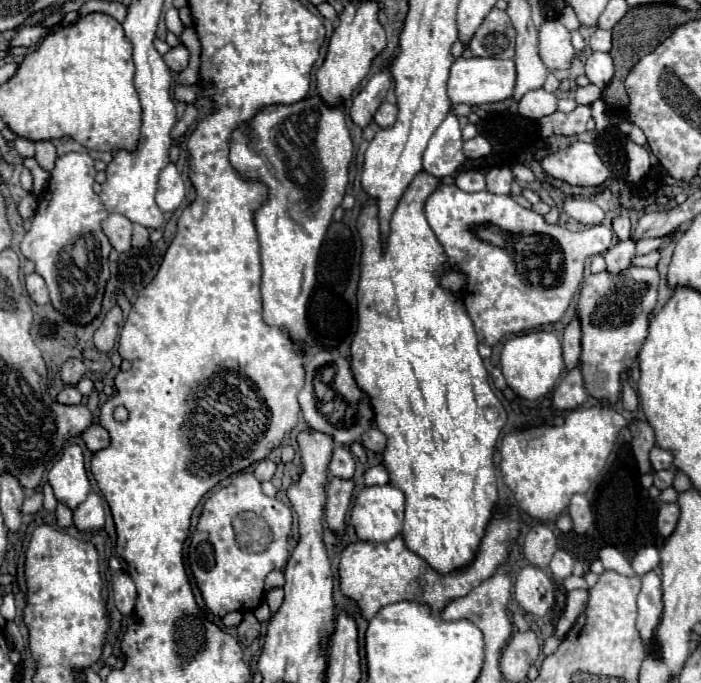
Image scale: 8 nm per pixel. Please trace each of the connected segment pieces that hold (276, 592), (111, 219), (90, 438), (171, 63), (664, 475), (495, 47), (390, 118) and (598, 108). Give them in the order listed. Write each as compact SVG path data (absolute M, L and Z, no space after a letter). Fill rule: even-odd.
M280 587L272 589L272 591L266 595L266 603L268 603L268 607L270 607L270 611L272 611L272 613L276 613L276 611L280 609L282 601L284 601L284 591L282 591Z
M108 215L102 221L102 231L108 237L110 245L124 253L130 249L130 235L132 235L132 223L128 219L124 219L124 215Z
M94 423L92 427L88 427L82 435L84 435L84 443L86 443L86 447L90 451L100 451L100 449L104 449L104 447L110 445L108 431L102 425L98 425L98 423Z
M178 45L178 47L170 49L164 59L166 59L166 63L168 63L168 67L172 71L178 71L180 73L182 69L188 67L188 49L184 45Z
M666 469L666 471L656 471L654 473L654 485L662 491L662 489L666 489L666 487L670 487L672 485L672 479L674 479L674 469Z
M492 9L484 23L474 33L470 41L472 55L476 57L498 57L498 59L512 59L514 57L514 39L516 31L502 9Z
M384 101L384 103L378 107L376 115L374 115L374 123L376 123L378 127L382 127L382 129L388 129L388 127L392 127L392 125L394 125L396 115L398 115L396 105L392 105L392 103L386 103L386 101Z
M602 99L592 103L592 117L596 121L598 131L604 131L604 127L608 127L608 105Z

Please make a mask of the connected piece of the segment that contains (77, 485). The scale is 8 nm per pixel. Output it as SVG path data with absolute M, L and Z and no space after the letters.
M68 445L62 457L48 471L48 483L54 489L56 499L64 501L70 509L76 509L90 493L90 481L84 467L84 453L80 445Z

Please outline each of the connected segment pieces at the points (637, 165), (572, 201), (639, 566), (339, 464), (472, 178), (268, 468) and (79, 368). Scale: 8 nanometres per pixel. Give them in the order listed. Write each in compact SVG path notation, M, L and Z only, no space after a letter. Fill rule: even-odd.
M630 139L626 143L626 151L628 151L628 159L630 159L628 161L628 183L640 183L642 177L650 169L650 153L646 147L636 145Z
M566 197L562 211L584 225L600 225L604 219L604 211L584 197Z
M645 546L636 553L636 557L632 559L632 569L638 575L644 575L644 571L652 571L660 561L660 550L655 546Z
M336 445L330 461L330 475L340 479L352 479L354 477L354 457L346 445Z
M466 169L466 171L460 171L460 173L456 175L456 185L458 185L462 191L468 191L468 193L482 191L482 189L486 189L484 173L478 171L478 169Z
M264 459L264 461L256 463L256 467L254 467L254 477L256 477L258 481L270 481L272 475L274 475L274 471L276 471L276 463L270 461L270 459Z
M68 359L60 369L60 377L66 385L76 385L84 373L86 373L86 367L80 359Z

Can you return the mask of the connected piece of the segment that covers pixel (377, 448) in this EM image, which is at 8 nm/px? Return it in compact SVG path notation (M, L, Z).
M370 427L364 435L362 435L362 445L364 449L370 449L374 453L382 453L386 447L386 437L384 433L380 433L376 427Z

